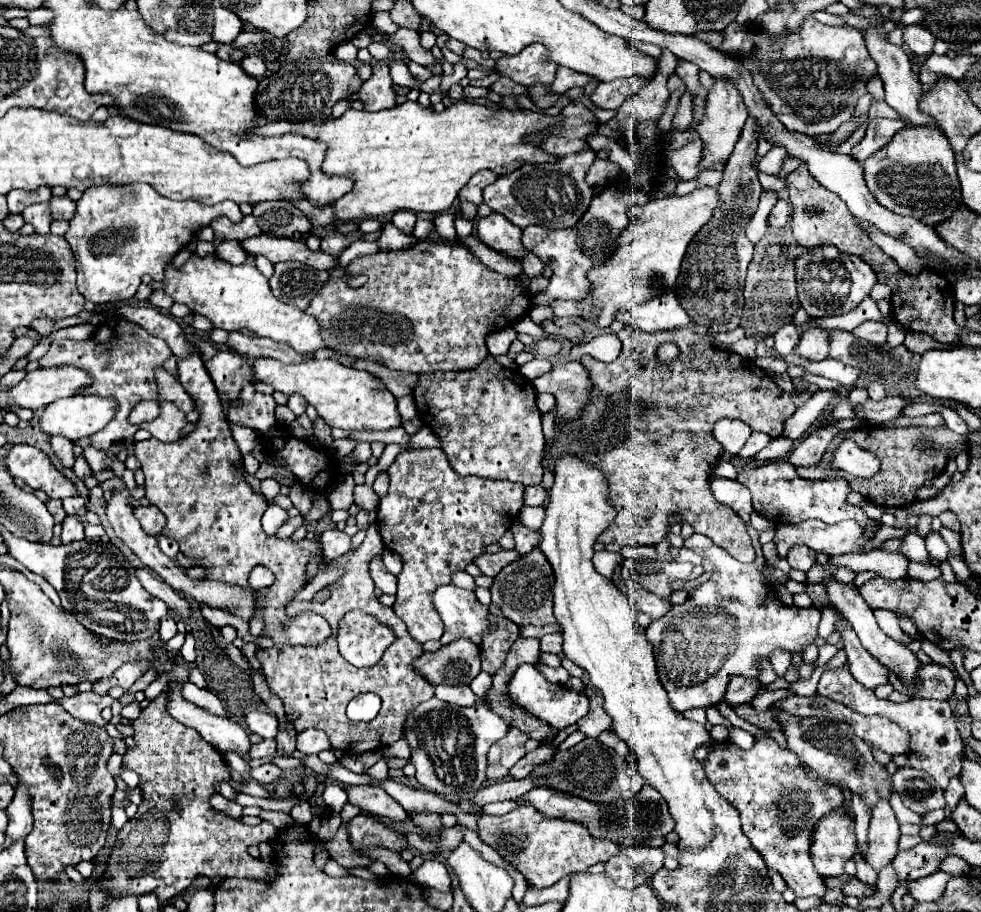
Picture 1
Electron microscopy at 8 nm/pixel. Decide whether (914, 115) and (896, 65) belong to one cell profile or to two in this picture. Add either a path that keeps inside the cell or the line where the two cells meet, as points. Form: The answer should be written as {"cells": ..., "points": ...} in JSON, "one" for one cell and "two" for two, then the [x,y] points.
{"cells":"one","points":[[904,89]]}

